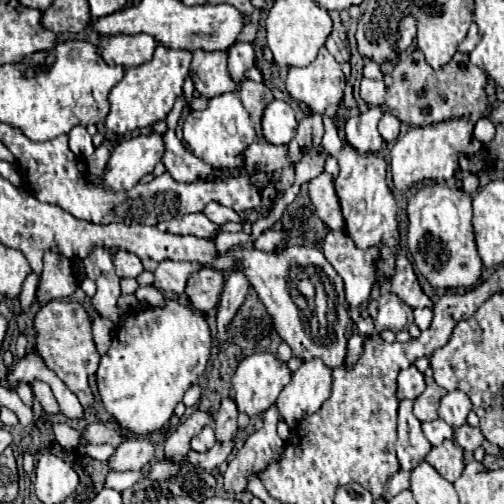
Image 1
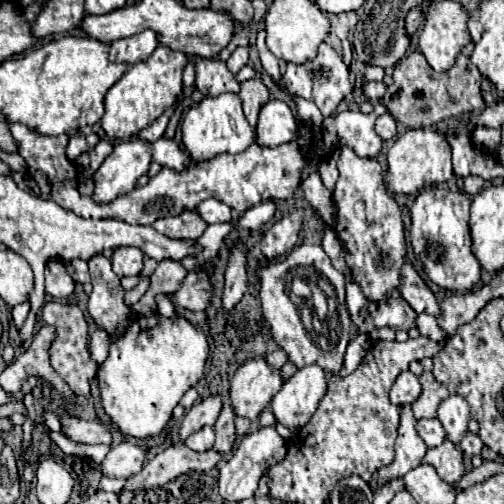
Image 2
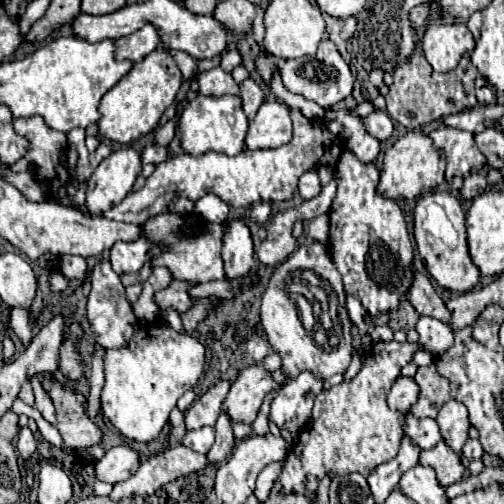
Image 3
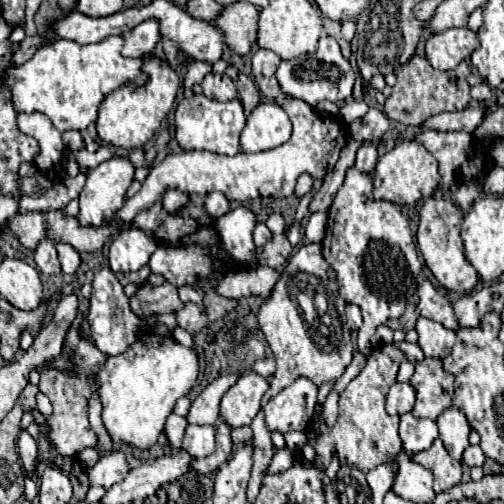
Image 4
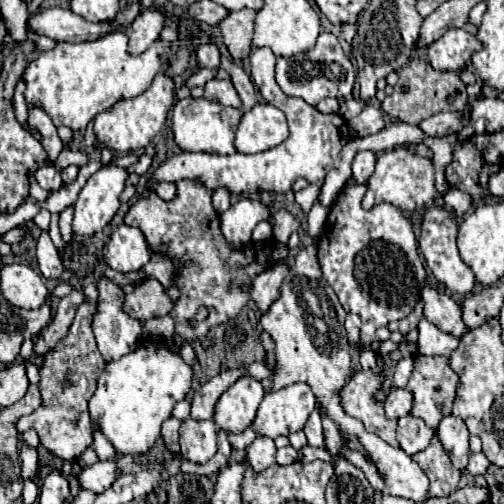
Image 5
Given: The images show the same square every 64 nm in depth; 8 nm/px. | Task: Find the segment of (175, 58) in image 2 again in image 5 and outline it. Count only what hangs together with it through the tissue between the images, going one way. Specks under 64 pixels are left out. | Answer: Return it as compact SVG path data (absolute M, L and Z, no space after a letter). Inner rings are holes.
M160 74L156 76L156 80L152 82L152 86L142 92L140 96L132 98L132 100L122 100L118 104L112 106L112 110L102 112L94 118L94 132L96 138L110 150L114 152L134 152L138 148L144 148L150 144L150 140L162 130L162 126L166 124L166 116L168 110L174 106L174 80Z

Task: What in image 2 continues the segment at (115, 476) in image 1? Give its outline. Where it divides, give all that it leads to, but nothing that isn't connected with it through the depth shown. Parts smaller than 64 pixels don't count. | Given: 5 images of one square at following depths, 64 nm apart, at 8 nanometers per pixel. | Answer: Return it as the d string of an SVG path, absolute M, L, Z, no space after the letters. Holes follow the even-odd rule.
M102 478L98 484L98 490L104 492L120 492L122 486L126 484L126 480L116 480L116 478Z

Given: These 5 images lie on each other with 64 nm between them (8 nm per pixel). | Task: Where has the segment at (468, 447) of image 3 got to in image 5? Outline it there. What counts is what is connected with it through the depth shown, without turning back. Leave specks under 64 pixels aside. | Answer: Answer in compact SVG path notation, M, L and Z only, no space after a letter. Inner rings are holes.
M480 452L480 454L470 454L468 472L470 472L472 476L484 476L486 470L488 470L488 466L490 466L490 462L488 462L488 458L486 458L482 452Z

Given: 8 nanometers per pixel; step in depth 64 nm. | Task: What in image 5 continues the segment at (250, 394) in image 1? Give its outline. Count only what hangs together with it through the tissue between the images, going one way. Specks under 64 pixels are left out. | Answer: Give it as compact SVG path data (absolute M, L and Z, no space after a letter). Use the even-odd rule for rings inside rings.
M242 376L216 402L214 408L216 426L228 434L244 432L252 424L262 398L264 398L262 384L254 378Z

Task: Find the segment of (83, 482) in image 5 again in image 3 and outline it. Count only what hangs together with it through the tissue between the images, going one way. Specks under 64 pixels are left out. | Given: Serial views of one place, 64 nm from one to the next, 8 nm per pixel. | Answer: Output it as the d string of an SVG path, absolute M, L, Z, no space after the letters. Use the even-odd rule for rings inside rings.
M116 446L110 448L96 464L96 480L108 482L108 484L118 484L132 476L140 464L138 454L130 446Z

